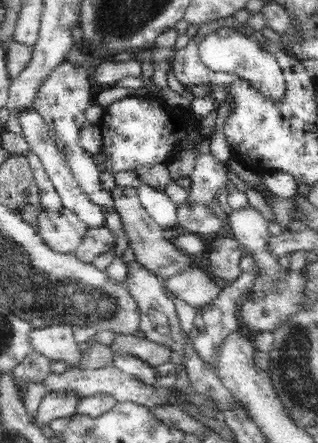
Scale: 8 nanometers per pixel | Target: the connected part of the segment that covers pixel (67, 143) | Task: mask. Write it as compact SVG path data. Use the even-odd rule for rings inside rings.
M62 61L56 68L52 69L48 78L40 86L39 91L34 100L34 109L46 121L46 124L51 128L51 132L55 134L54 141L59 146L59 150L65 154L69 168L81 189L90 197L92 202L100 206L104 206L107 210L105 216L105 224L114 233L116 250L123 252L129 246L129 240L126 232L124 231L122 219L120 214L114 207L114 197L110 193L110 189L102 187L100 183L99 174L102 168L94 162L94 155L87 152L80 146L80 130L86 124L86 109L92 104L92 82L88 74L88 68L84 65L74 64L69 61Z

